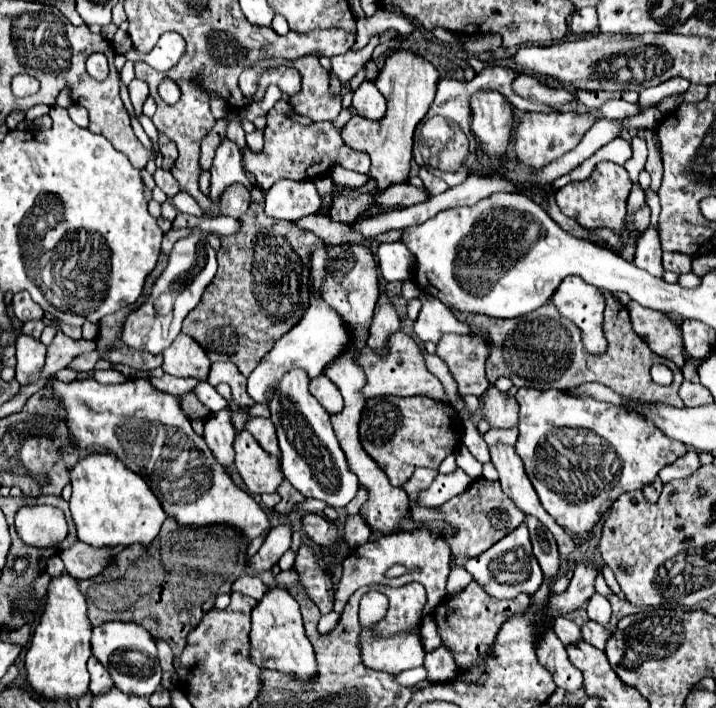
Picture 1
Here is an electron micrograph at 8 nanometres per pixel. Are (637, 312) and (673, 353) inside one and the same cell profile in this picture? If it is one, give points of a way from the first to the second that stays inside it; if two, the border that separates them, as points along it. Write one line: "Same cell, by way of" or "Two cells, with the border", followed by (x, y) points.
Same cell, by way of (654, 334)

